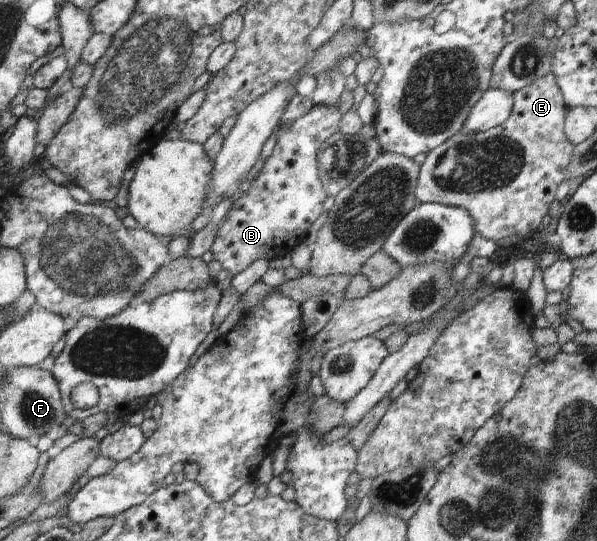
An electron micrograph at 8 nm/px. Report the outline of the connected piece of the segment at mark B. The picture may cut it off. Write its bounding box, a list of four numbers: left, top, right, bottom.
[210,104,343,277]

